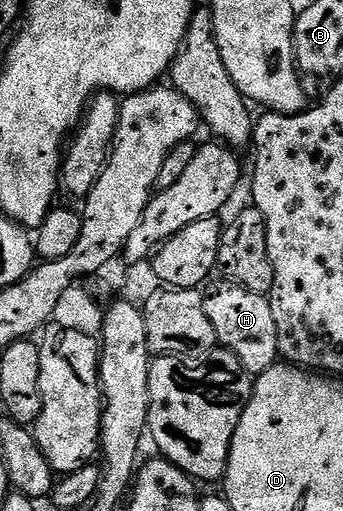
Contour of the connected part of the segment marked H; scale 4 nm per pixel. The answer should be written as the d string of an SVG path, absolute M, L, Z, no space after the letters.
M224 278L214 279L203 295L207 318L211 318L211 326L215 326L218 345L235 354L250 376L256 378L278 363L279 330L275 330L275 314L271 314L269 296L260 296Z

